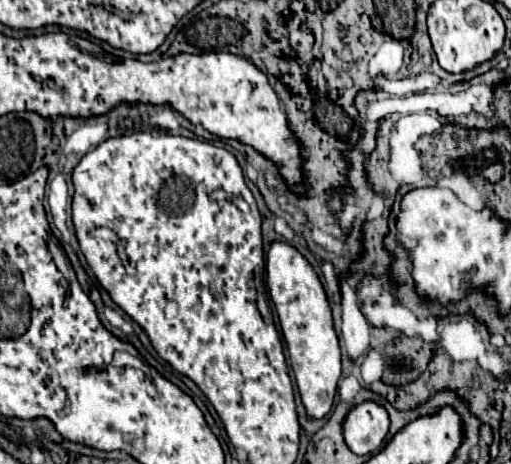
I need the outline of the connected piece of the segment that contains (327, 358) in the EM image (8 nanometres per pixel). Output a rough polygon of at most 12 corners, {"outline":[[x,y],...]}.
{"outline":[[286,243],[266,283],[308,417],[342,375],[324,289]]}

